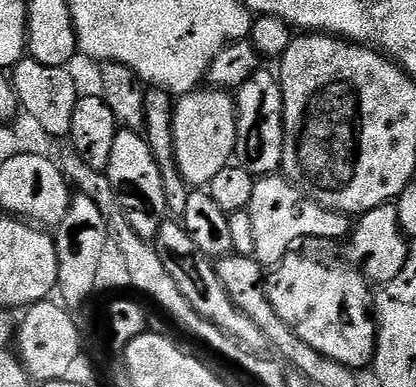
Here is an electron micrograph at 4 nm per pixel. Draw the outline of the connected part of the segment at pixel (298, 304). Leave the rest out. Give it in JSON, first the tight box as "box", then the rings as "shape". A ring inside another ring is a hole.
{"box":[266,264,378,370],"shape":[[[310,264],[306,269],[281,269],[282,280],[278,276],[269,277],[266,286],[266,297],[272,302],[276,314],[312,346],[312,350],[320,350],[328,358],[336,358],[336,362],[344,362],[344,366],[362,370],[373,361],[374,347],[378,341],[378,325],[376,312],[372,307],[371,285],[361,271],[353,272],[350,268],[329,268],[326,264]]]}

